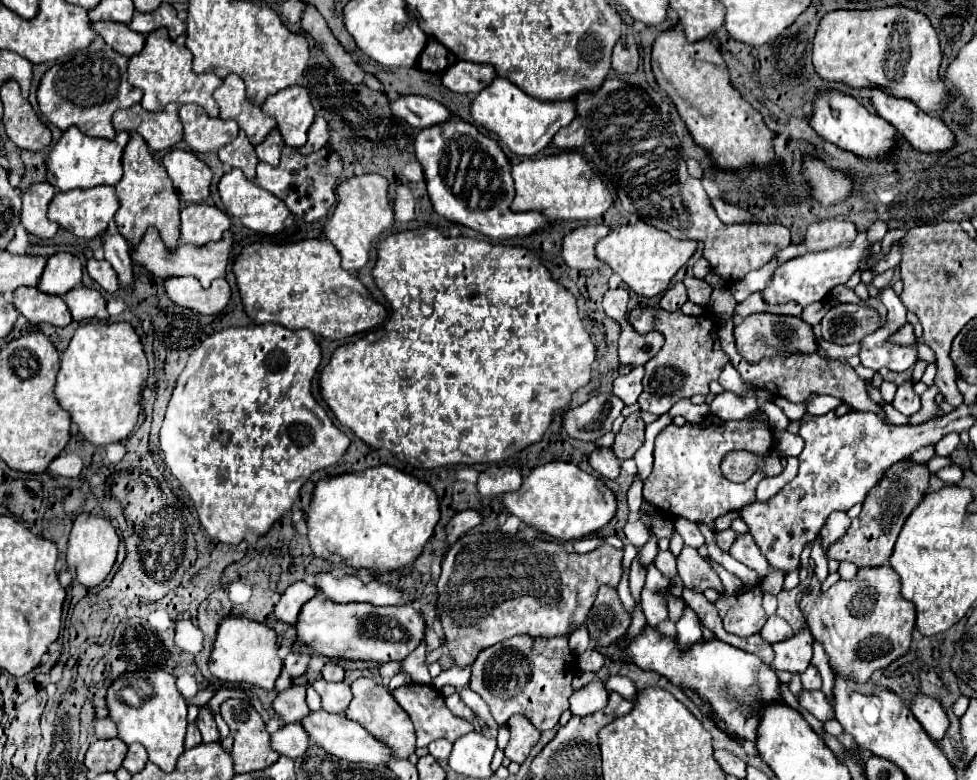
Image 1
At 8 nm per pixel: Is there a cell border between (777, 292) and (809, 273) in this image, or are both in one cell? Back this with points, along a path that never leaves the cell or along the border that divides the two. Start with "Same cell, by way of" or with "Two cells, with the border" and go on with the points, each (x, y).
Same cell, by way of (795, 282)

